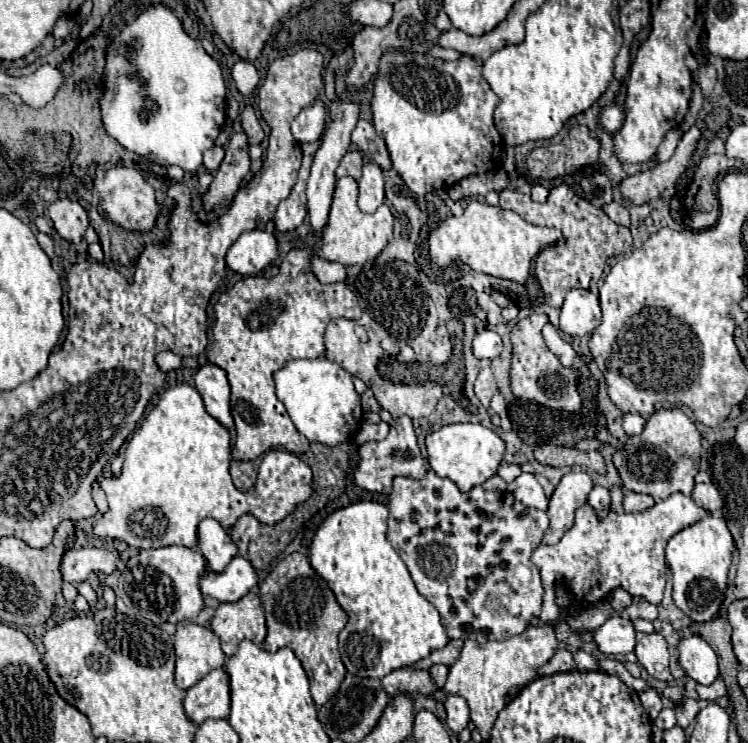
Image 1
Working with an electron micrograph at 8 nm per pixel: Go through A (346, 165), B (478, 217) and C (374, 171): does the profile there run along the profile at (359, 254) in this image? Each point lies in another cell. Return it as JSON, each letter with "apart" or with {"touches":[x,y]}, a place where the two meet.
{"A":{"touches":[348,175]},"B":"apart","C":{"touches":[359,206]}}

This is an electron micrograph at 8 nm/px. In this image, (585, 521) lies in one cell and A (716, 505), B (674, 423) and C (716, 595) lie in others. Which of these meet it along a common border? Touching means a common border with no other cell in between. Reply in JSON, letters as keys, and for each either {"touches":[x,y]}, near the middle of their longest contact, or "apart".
{"A":{"touches":[699,506]},"B":{"touches":[674,493]},"C":{"touches":[674,535]}}

